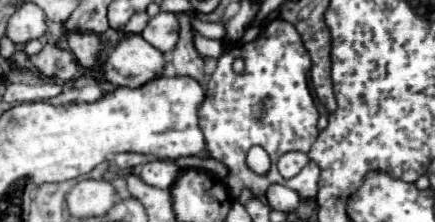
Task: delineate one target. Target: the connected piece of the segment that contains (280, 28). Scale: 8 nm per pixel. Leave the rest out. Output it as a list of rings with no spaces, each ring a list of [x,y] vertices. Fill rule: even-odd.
[[[273,21],[265,31],[263,35],[253,41],[253,43],[245,43],[243,47],[231,47],[227,49],[219,61],[217,61],[217,69],[215,73],[211,75],[209,79],[209,85],[207,85],[207,99],[203,101],[201,109],[199,109],[199,127],[205,135],[205,141],[207,141],[207,155],[209,157],[215,157],[219,161],[223,161],[227,167],[229,167],[229,177],[225,177],[225,185],[229,187],[231,195],[237,199],[241,189],[251,189],[255,195],[265,195],[267,187],[271,183],[281,183],[285,187],[291,187],[295,189],[303,199],[309,197],[309,199],[315,199],[317,195],[317,183],[319,183],[319,167],[309,161],[299,175],[291,177],[291,179],[283,179],[277,171],[277,159],[283,155],[283,153],[289,153],[289,151],[303,151],[303,153],[309,153],[311,145],[315,143],[319,131],[317,131],[317,119],[319,119],[319,113],[317,113],[317,107],[313,103],[313,97],[309,93],[309,87],[307,87],[307,73],[311,69],[311,59],[307,55],[307,49],[303,47],[303,41],[299,37],[299,33],[295,31],[295,27],[287,21]],[[235,57],[241,57],[243,63],[245,63],[245,73],[243,75],[237,75],[233,71],[233,61]],[[253,145],[261,145],[269,157],[271,157],[271,169],[265,173],[265,175],[257,175],[253,173],[247,163],[245,163],[245,157],[247,157],[247,151],[253,147]]]

